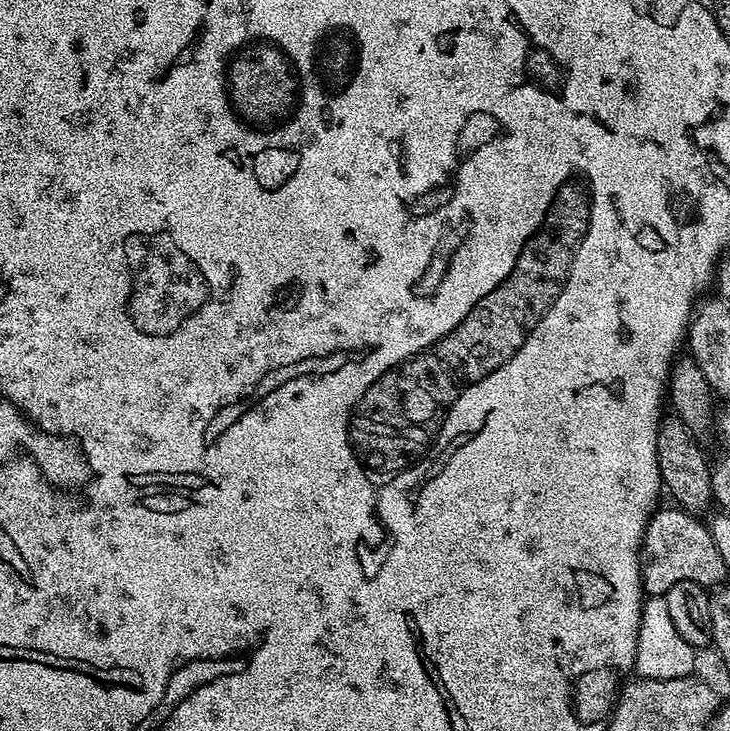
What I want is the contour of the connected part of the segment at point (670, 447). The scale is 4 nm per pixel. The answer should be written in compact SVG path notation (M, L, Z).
M668 414L661 419L656 435L656 453L663 487L672 495L671 503L683 512L704 514L708 507L713 507L712 470L710 460L704 457L700 449L701 441L693 436L685 424L674 414Z

